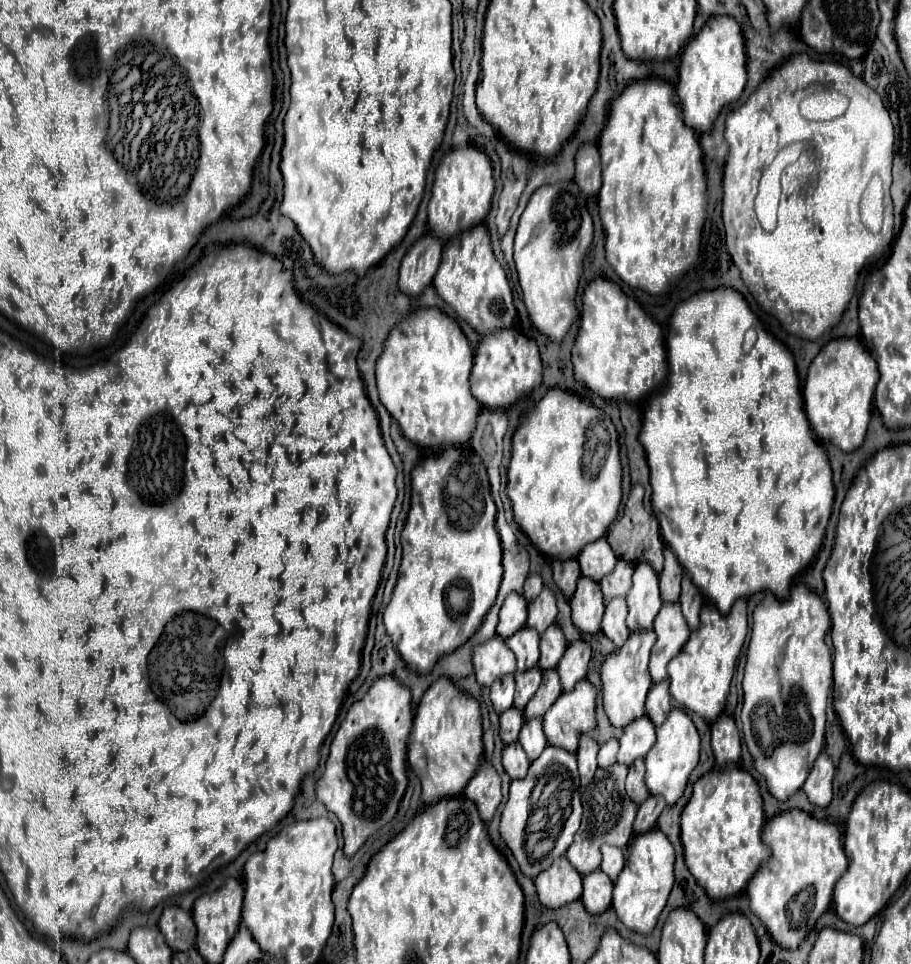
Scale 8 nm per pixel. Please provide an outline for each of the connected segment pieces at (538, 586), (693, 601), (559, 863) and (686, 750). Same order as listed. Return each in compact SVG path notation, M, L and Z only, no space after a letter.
M528 576L526 578L526 586L524 586L524 598L528 602L532 602L542 590L542 578L540 576Z
M684 576L682 580L682 594L680 594L680 606L682 606L682 614L688 622L690 630L696 630L700 626L700 608L704 604L704 598L700 594L700 590L692 584L692 580L688 576Z
M560 856L548 870L538 874L534 882L538 900L546 908L560 908L578 900L582 894L582 876L570 866L566 856Z
M672 708L666 722L656 728L656 734L658 734L658 740L644 758L644 762L646 762L644 782L646 782L646 788L650 794L660 794L666 798L668 806L674 806L682 798L688 778L700 760L700 734L698 734L692 718L680 708Z

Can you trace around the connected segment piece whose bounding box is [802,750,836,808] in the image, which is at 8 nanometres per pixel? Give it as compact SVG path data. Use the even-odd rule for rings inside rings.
M822 750L808 780L806 780L806 784L804 784L804 788L802 788L814 806L826 808L830 804L834 772L836 772L836 768L834 768L830 756L826 754L826 750Z

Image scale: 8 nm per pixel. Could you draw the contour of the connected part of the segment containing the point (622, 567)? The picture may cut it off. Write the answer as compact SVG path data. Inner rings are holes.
M618 562L614 572L600 580L600 588L602 588L602 594L604 594L606 602L610 598L628 594L630 582L632 582L632 572L634 572L634 568L628 562Z

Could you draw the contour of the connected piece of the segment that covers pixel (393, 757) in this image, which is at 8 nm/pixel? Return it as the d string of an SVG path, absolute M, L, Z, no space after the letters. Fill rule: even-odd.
M394 676L376 680L366 696L354 702L330 744L324 774L316 780L318 800L342 822L344 856L352 858L362 844L398 812L408 786L406 740L412 728L412 698Z

